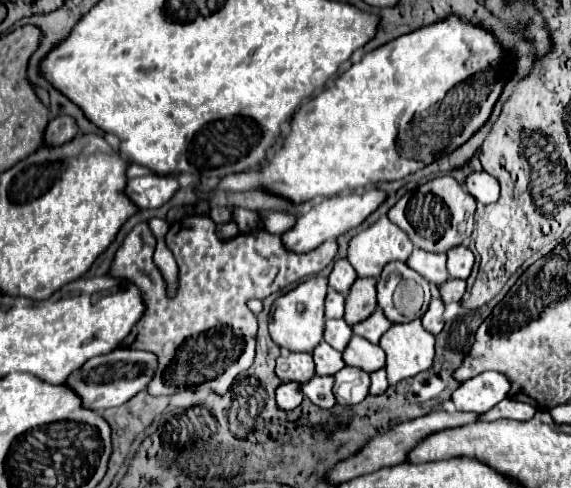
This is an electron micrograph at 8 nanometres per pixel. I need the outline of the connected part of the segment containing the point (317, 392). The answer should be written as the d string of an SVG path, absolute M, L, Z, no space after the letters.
M315 374L301 386L303 394L319 408L331 408L335 404L331 388L333 388L333 376L319 376L319 374Z

